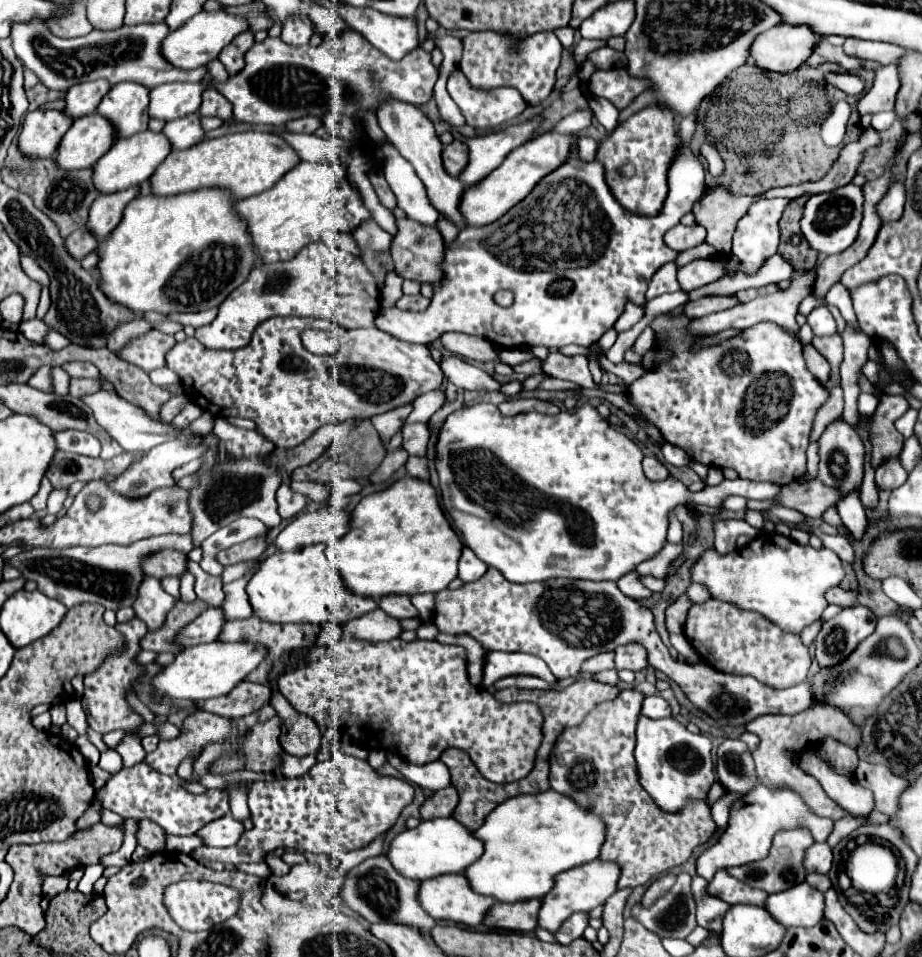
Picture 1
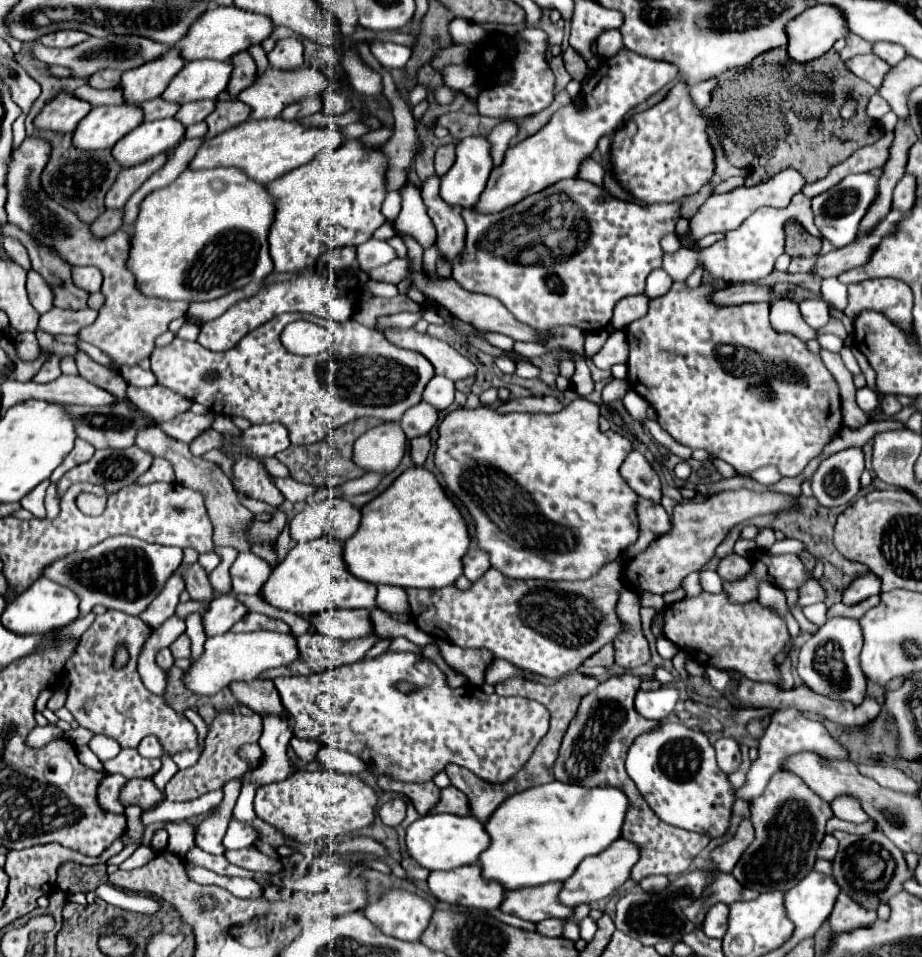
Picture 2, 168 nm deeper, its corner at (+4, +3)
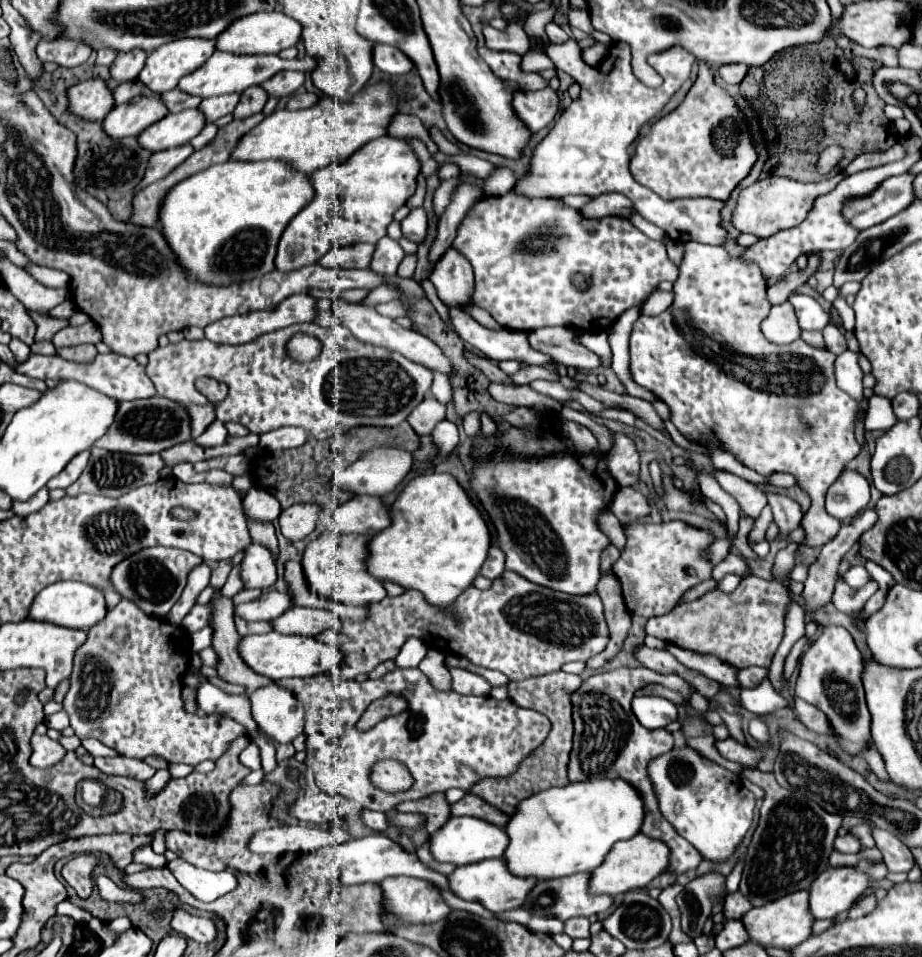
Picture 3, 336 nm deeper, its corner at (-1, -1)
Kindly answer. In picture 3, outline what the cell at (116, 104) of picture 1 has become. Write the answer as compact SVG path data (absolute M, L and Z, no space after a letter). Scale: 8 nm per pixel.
M178 39L148 55L138 79L162 95L172 91L180 77L196 71L214 53L214 39Z

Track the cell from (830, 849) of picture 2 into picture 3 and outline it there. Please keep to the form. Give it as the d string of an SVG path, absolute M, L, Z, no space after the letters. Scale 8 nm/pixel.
M848 833L848 835L844 835L844 837L836 837L834 849L836 849L838 853L858 853L858 851L860 851L860 843L858 843L858 839L854 839L854 837Z

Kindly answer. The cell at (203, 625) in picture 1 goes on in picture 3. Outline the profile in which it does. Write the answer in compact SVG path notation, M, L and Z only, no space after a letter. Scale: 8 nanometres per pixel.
M276 589L270 591L262 591L262 595L250 603L242 603L234 607L234 615L246 621L272 621L276 617L280 617L288 607L290 607L290 595L288 595L288 603L282 603L282 595Z

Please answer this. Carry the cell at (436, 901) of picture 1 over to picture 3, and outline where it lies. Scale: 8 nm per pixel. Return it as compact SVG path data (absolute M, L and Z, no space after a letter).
M486 859L486 861L474 863L474 865L456 867L454 873L448 877L448 883L450 883L452 893L458 895L460 899L482 903L492 913L504 913L504 911L512 911L512 909L522 907L522 901L526 901L526 893L534 887L536 879L514 877L508 873L502 859Z

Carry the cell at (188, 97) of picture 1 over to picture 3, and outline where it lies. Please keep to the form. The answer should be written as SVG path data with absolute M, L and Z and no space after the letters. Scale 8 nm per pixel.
M214 51L214 55L194 73L186 75L180 79L178 89L188 93L188 95L196 95L196 97L216 97L216 95L226 95L226 93L242 93L244 89L248 89L250 85L260 85L266 79L270 79L272 75L276 75L278 71L286 71L286 69L294 69L294 71L312 71L318 63L312 57L304 57L304 59L292 59L292 61L284 61L278 55L232 55L232 53L224 53L224 51Z

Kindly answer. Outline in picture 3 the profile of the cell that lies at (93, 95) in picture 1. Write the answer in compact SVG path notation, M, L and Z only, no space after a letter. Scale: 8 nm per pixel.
M140 49L128 51L128 53L118 53L118 57L114 59L114 63L110 65L110 79L124 83L124 81L136 81L138 73L144 67L146 61L146 53Z

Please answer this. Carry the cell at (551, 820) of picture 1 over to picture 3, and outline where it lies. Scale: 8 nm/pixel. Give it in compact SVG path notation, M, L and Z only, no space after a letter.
M592 779L582 783L570 783L566 787L550 787L518 803L516 813L504 827L510 839L504 851L504 861L512 875L534 877L538 881L558 879L574 873L590 873L604 861L604 855L616 841L632 839L640 831L642 819L644 819L642 797L632 785L628 785L622 779Z

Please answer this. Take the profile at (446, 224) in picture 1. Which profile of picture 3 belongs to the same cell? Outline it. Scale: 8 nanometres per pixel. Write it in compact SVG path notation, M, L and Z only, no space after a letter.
M476 305L468 306L467 313L476 321L478 321L478 323L488 327L489 329L495 328L498 330L502 328L486 310Z

